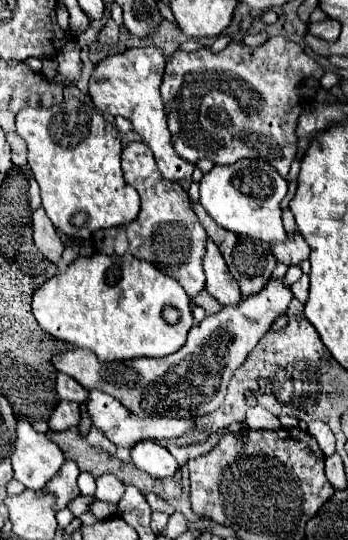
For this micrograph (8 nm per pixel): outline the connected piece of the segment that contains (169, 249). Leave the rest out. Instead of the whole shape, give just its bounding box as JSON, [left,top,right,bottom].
[91,141,207,299]

